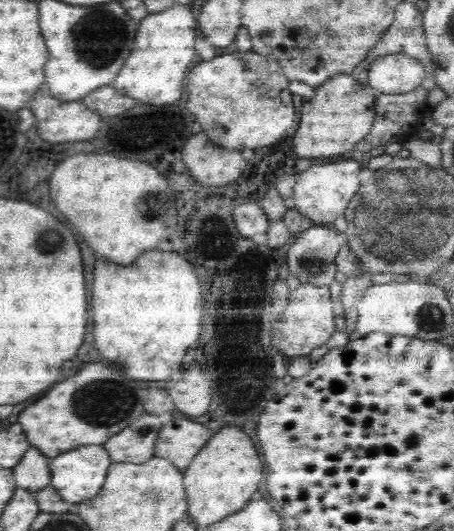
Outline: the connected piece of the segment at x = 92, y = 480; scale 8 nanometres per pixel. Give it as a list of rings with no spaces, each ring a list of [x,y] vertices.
[[[84,446],[84,448],[75,448],[60,453],[49,460],[49,468],[51,472],[51,486],[57,490],[60,497],[71,504],[84,502],[88,498],[94,498],[102,486],[104,486],[104,478],[108,474],[110,468],[110,455],[108,451],[100,446]]]

